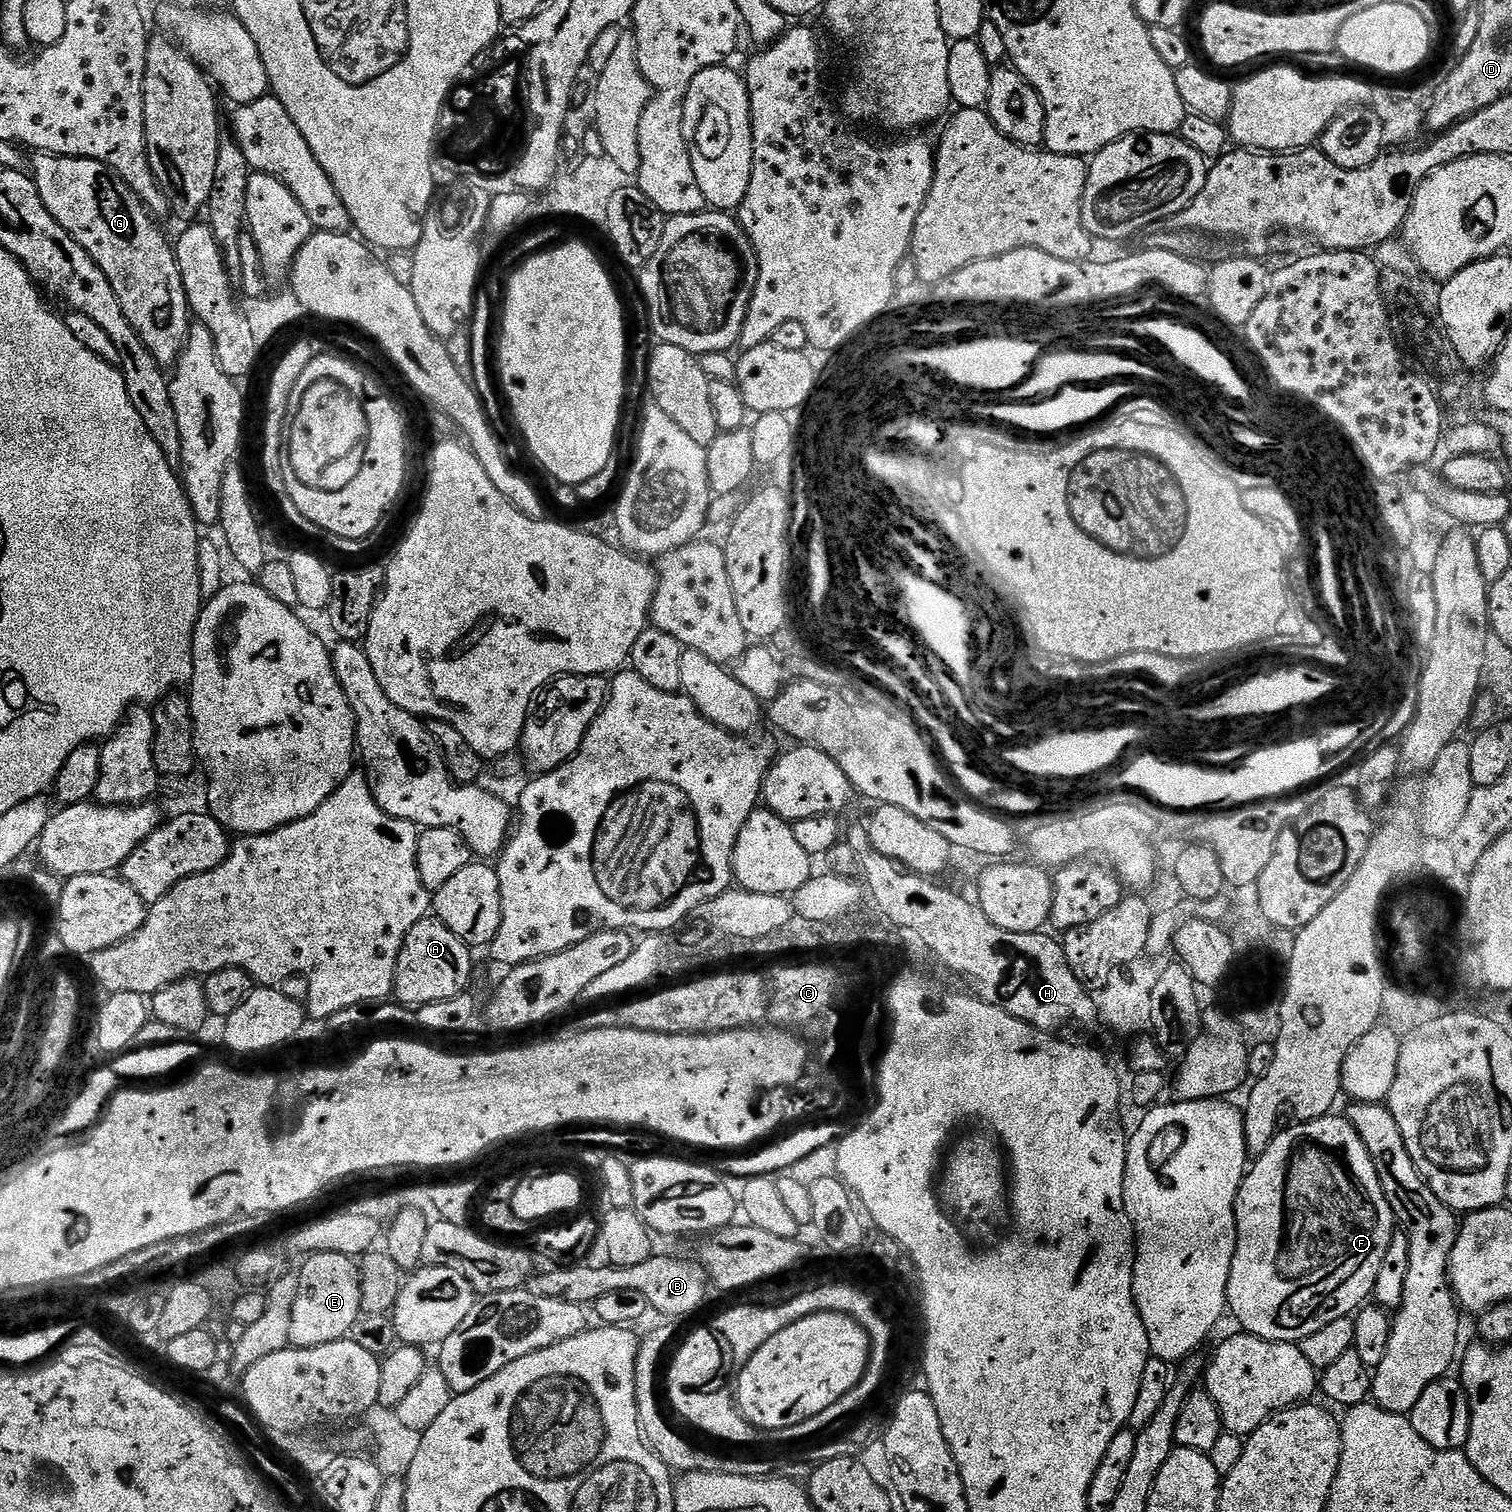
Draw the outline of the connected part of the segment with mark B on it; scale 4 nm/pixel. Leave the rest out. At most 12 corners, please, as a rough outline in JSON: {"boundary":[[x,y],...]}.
{"boundary":[[654,1254],[638,1266],[580,1262],[541,1278],[546,1296],[585,1306],[642,1290],[664,1318],[708,1296],[708,1269]]}

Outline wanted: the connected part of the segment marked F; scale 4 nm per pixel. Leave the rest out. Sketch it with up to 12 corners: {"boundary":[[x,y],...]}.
{"boundary":[[1343,1115],[1236,1195],[1227,1311],[1296,1344],[1375,1290],[1398,1221]]}

